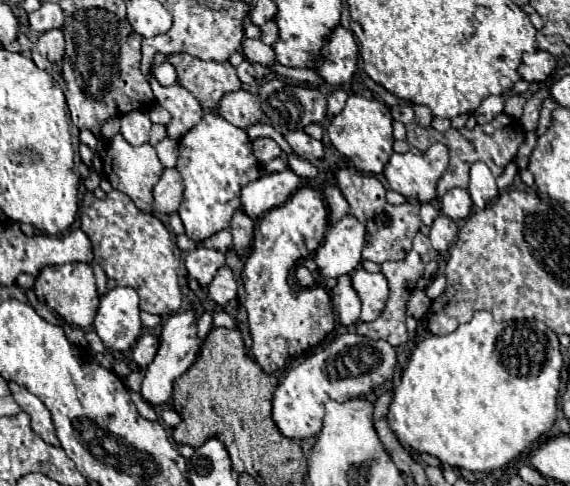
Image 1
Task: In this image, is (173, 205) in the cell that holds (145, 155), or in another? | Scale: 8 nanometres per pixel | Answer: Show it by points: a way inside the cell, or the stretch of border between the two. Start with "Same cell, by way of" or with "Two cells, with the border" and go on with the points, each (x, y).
Two cells, with the border (155, 213), (153, 201), (153, 187), (155, 187), (155, 185), (159, 182), (159, 179), (163, 174), (164, 168)

